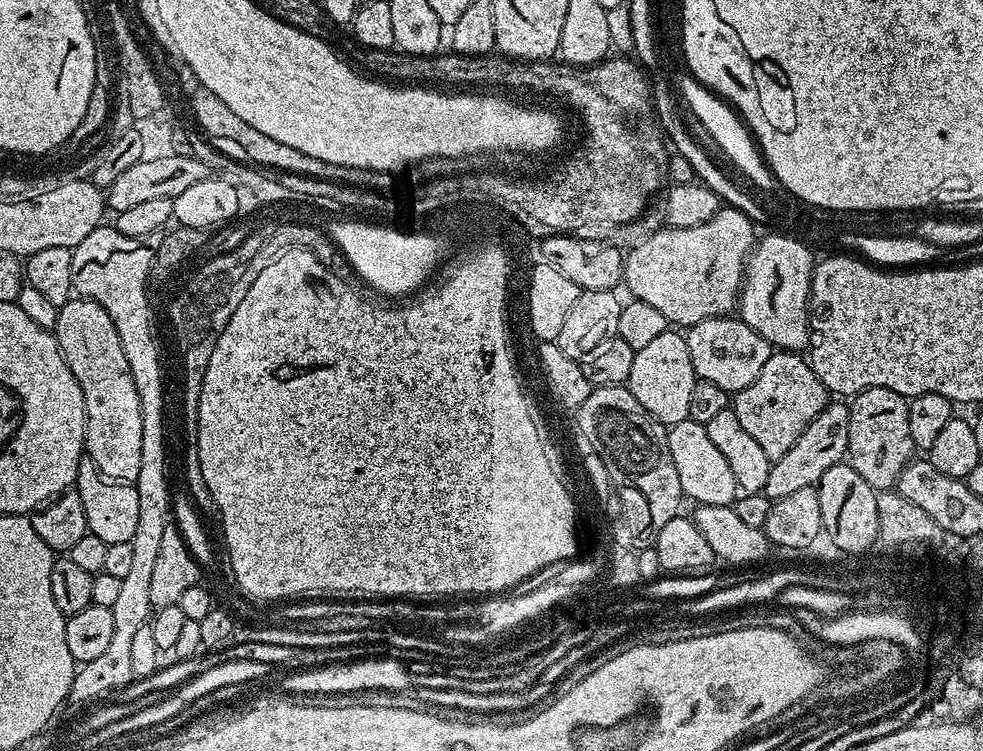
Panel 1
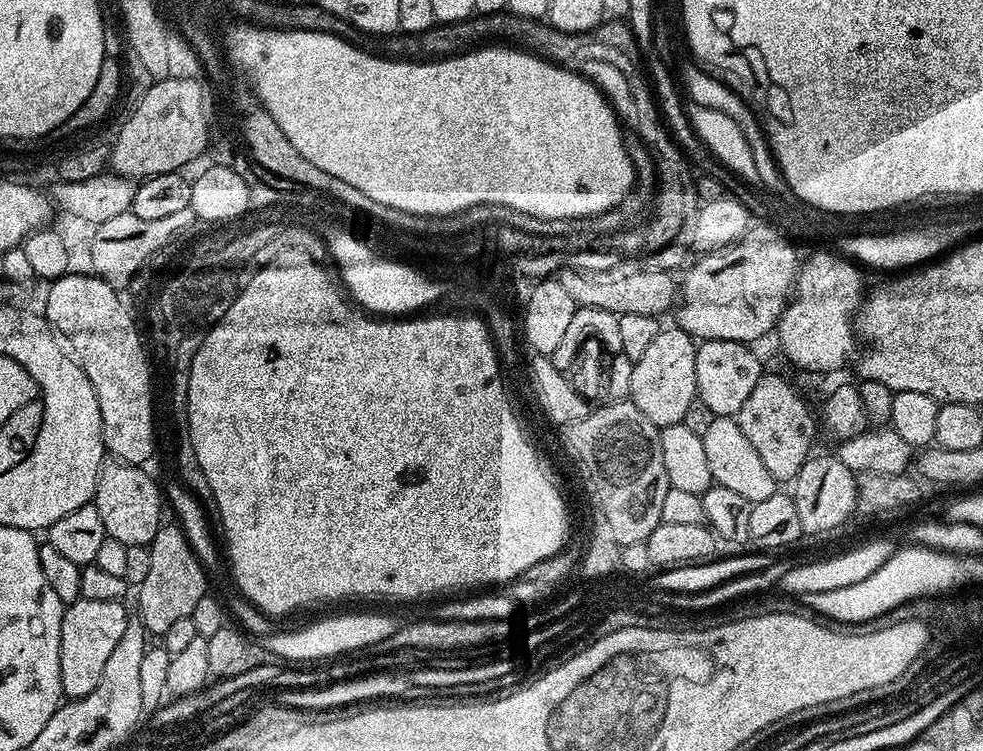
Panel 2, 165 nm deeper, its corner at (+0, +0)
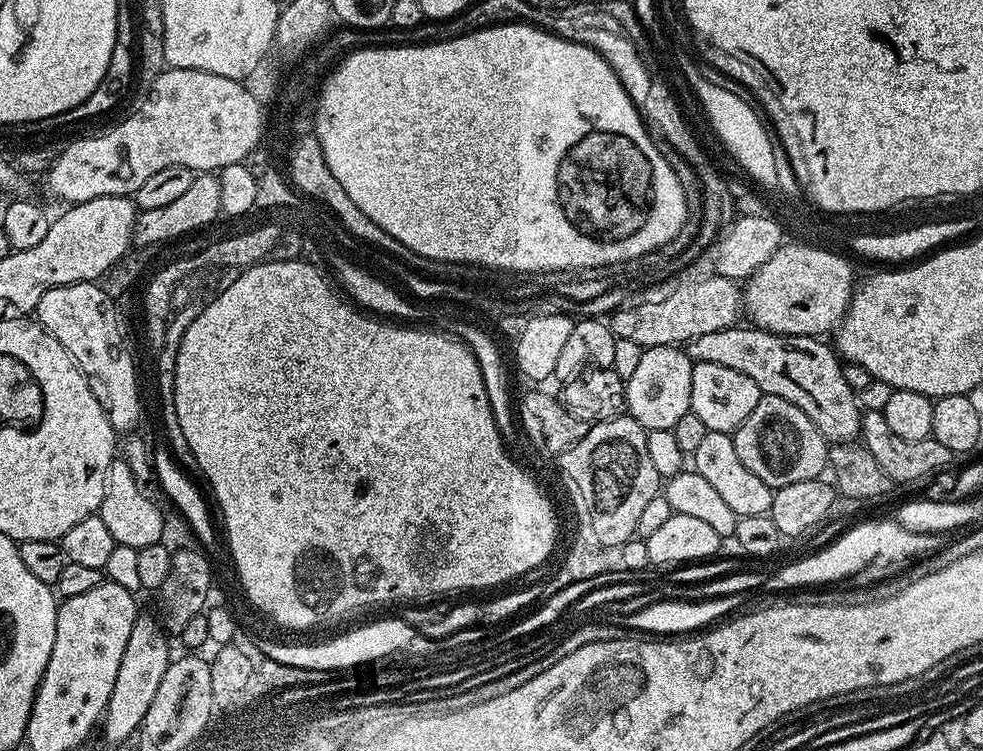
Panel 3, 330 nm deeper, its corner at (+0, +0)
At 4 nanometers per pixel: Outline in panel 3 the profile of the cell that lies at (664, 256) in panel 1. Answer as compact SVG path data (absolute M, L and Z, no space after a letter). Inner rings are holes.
M807 242L785 243L743 285L743 311L752 315L755 327L774 334L824 338L827 332L835 333L848 312L854 291L847 258L839 251Z

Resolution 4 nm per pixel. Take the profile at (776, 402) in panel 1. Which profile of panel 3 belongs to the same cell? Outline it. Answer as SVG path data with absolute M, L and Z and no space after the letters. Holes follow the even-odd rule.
M761 395L758 406L750 410L750 418L736 428L732 441L746 470L762 478L762 482L774 490L791 486L793 482L823 477L828 468L829 441L816 429L814 422L810 422L798 406L786 402L786 398Z

